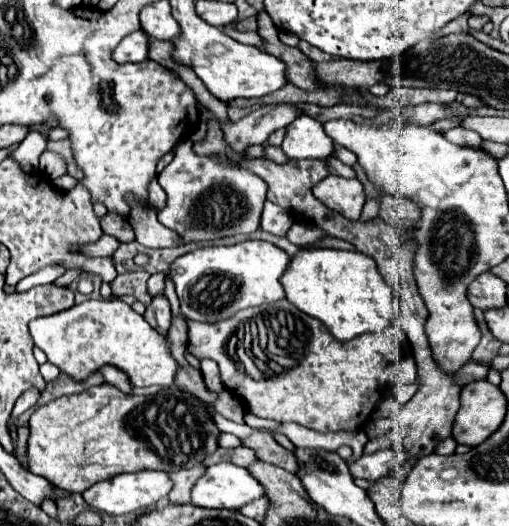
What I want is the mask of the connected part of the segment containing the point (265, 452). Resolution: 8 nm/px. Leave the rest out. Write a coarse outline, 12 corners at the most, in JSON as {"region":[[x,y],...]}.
{"region":[[256,432],[242,444],[260,460],[298,474],[294,452],[270,434]]}

